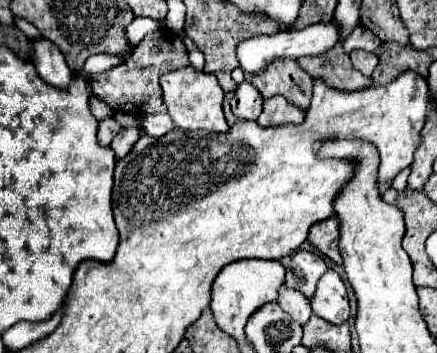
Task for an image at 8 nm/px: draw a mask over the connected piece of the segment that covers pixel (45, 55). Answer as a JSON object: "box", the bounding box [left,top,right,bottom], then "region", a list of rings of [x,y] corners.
{"box":[32,38,72,88],"region":[[[42,38],[42,40],[34,40],[34,58],[32,58],[38,76],[42,80],[46,80],[48,84],[56,86],[56,88],[66,88],[66,84],[70,84],[72,80],[72,70],[68,68],[64,54],[60,52],[60,48]]]}

